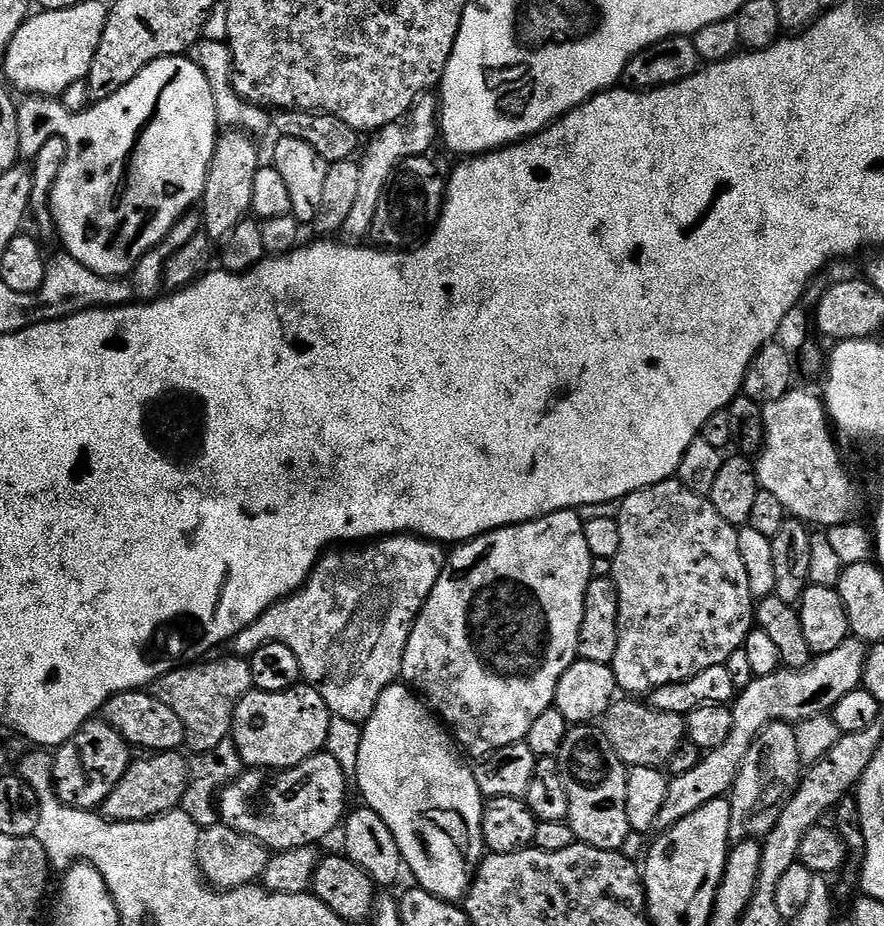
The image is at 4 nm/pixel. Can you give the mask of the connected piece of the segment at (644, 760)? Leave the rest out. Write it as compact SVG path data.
M636 698L617 699L602 717L602 731L605 738L614 746L618 758L629 768L634 766L654 766L664 768L669 758L686 740L684 717L662 710L654 710L646 702L640 704Z

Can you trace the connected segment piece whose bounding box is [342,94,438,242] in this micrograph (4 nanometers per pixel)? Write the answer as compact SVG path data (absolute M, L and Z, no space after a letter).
M425 94L419 96L414 102L414 106L408 111L406 116L390 122L385 128L379 129L374 138L368 144L368 149L363 149L364 160L359 161L362 170L360 189L358 189L358 199L354 202L354 207L350 209L342 232L349 241L360 242L363 236L367 237L372 231L372 223L378 210L378 202L384 197L384 189L388 187L388 181L396 172L396 167L406 158L415 156L427 156L433 150L432 147L438 144L438 100L435 95Z

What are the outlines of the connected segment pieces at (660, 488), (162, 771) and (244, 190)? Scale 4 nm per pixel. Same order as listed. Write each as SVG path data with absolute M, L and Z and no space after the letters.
M678 478L663 480L654 486L646 486L642 490L634 490L621 500L621 512L615 518L621 538L621 549L613 560L611 579L618 590L618 650L614 653L614 670L617 689L624 694L647 694L658 686L670 686L674 682L686 682L694 678L694 674L702 674L702 670L710 670L710 666L727 664L734 650L744 647L746 638L754 627L757 605L750 590L750 578L746 578L746 566L742 562L742 550L738 550L737 525L726 522L718 510L714 510L707 496L700 496L682 483Z
M157 752L155 754L144 754L141 758L133 759L132 765L122 774L122 782L110 790L110 794L102 805L102 815L107 820L129 820L138 822L139 820L153 820L155 816L165 816L167 812L177 811L183 802L183 796L187 792L189 785L189 761L182 758L180 752Z
M248 134L233 136L236 137L233 138L232 144L217 143L202 197L202 228L214 242L223 241L234 230L234 226L238 226L251 213L252 199L254 198L254 174L258 174L258 170L262 167L260 152L252 145L254 143L253 137Z

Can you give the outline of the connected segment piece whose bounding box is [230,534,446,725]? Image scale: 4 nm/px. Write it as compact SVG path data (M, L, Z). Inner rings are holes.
M419 534L385 536L365 543L363 548L364 552L332 550L321 556L308 575L307 584L285 600L271 604L253 624L230 641L231 651L241 658L250 658L267 644L290 646L294 658L298 658L301 677L322 694L332 715L359 725L374 714L382 690L401 679L406 642L426 598L430 598L430 590L434 590L442 574L446 559L445 545L425 540Z

